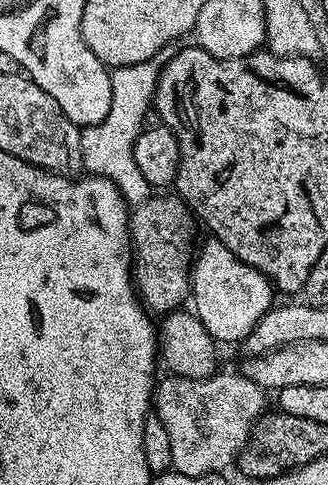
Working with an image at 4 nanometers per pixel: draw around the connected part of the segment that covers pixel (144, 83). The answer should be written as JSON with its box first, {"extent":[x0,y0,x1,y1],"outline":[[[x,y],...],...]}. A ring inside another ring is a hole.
{"extent":[77,45,175,207],"outline":[[[166,45],[152,59],[144,63],[117,66],[110,74],[112,83],[112,107],[98,125],[88,125],[78,138],[77,156],[87,174],[108,179],[120,191],[120,195],[133,207],[144,203],[152,195],[152,187],[136,167],[134,144],[147,124],[146,112],[152,109],[154,91],[162,77],[162,67],[175,55],[174,45]]]}

